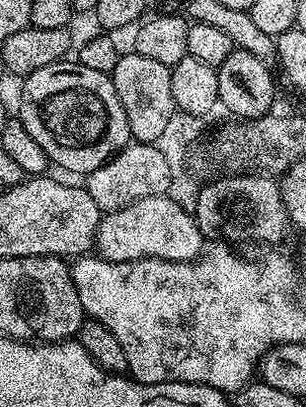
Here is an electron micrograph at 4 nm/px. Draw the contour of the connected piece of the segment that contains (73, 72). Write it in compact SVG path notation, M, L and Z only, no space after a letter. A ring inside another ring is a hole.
M63 59L52 63L48 67L40 67L40 71L31 73L29 77L21 82L22 106L16 109L17 120L22 126L44 147L47 158L54 161L62 169L70 173L87 175L93 169L110 161L115 154L132 141L128 119L124 115L124 107L116 95L114 78L111 74L92 71L92 67L79 65L77 60Z

